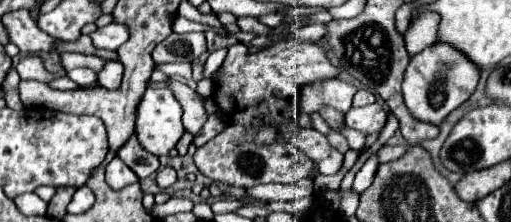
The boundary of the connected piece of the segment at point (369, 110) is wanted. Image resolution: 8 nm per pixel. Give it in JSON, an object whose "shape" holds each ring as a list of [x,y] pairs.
{"shape":[[[372,103],[372,105],[366,105],[366,107],[350,107],[344,113],[344,121],[352,129],[366,131],[366,133],[376,133],[384,127],[386,113],[378,103]]]}

